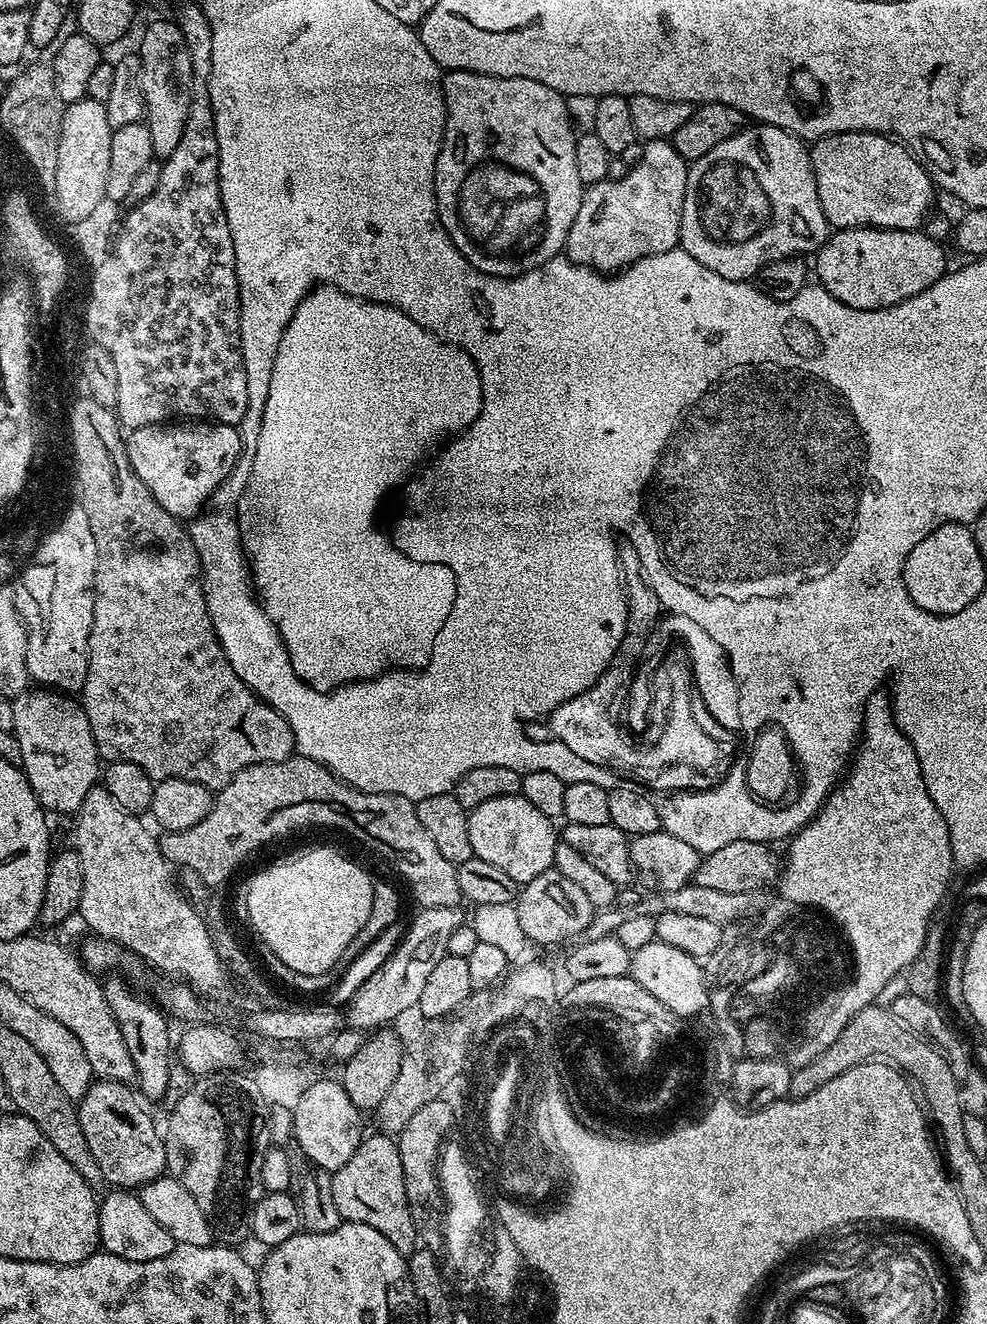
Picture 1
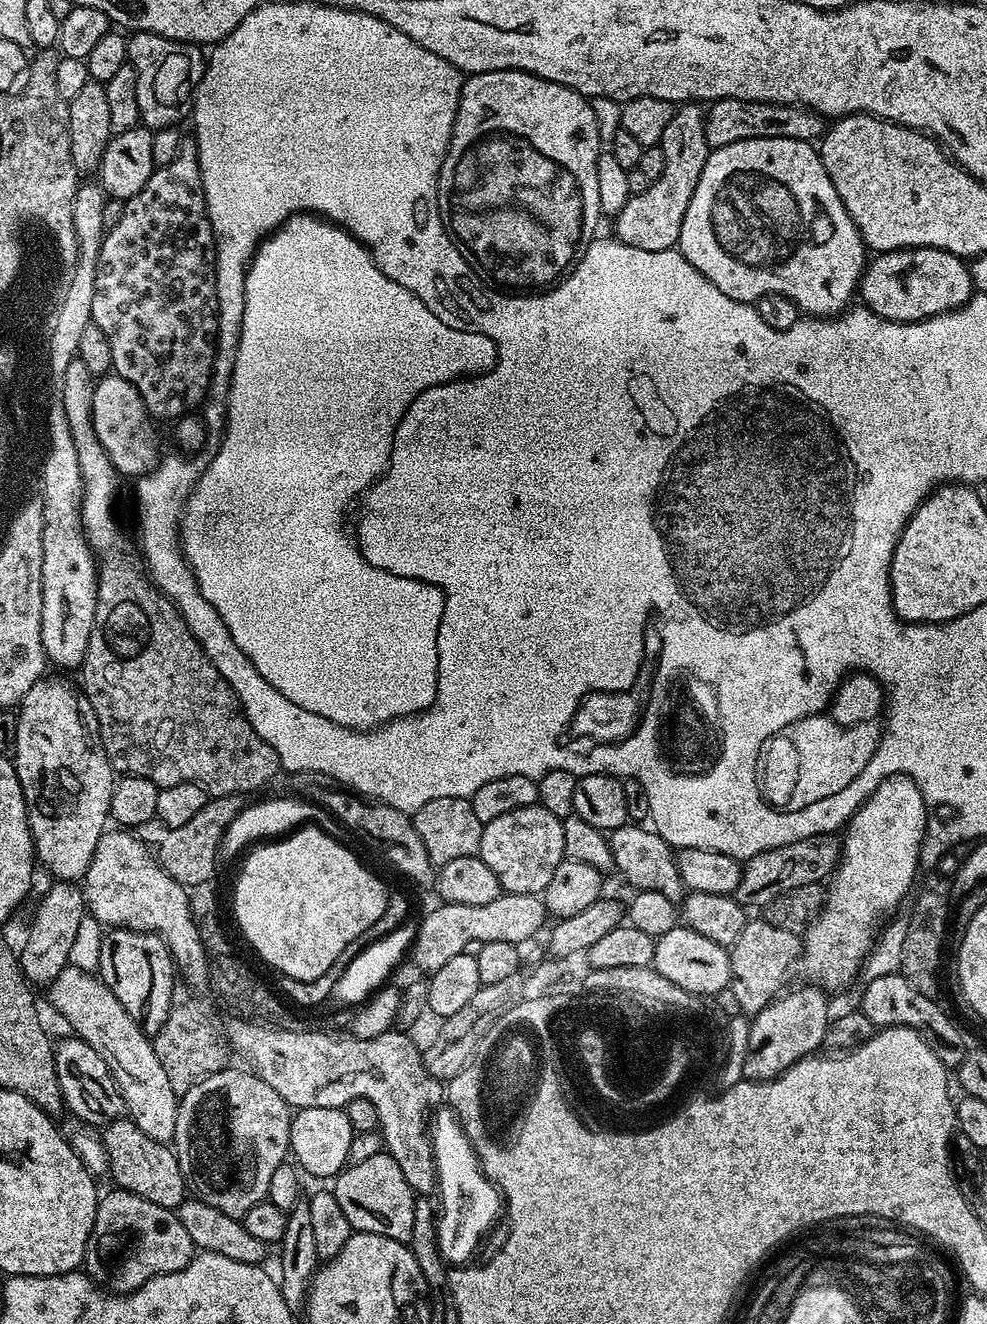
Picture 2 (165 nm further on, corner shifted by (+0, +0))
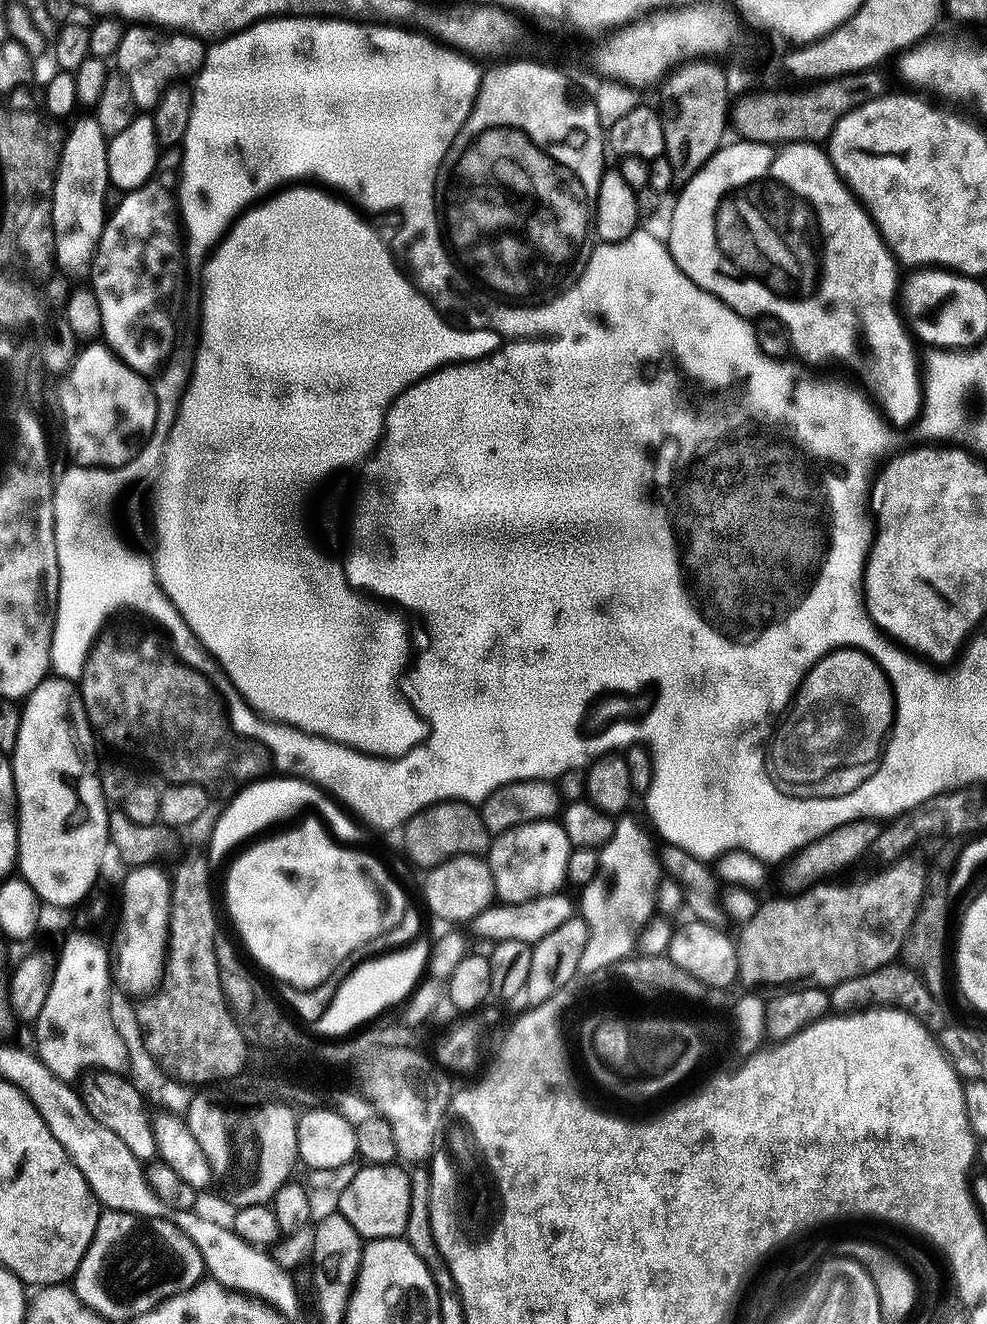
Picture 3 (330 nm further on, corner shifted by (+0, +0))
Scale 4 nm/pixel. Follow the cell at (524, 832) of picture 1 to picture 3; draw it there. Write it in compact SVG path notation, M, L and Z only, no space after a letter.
M556 818L541 820L539 824L523 824L499 833L489 843L486 853L490 874L494 878L496 900L502 904L514 904L559 893L568 879L566 862L570 862L572 849L563 823Z

